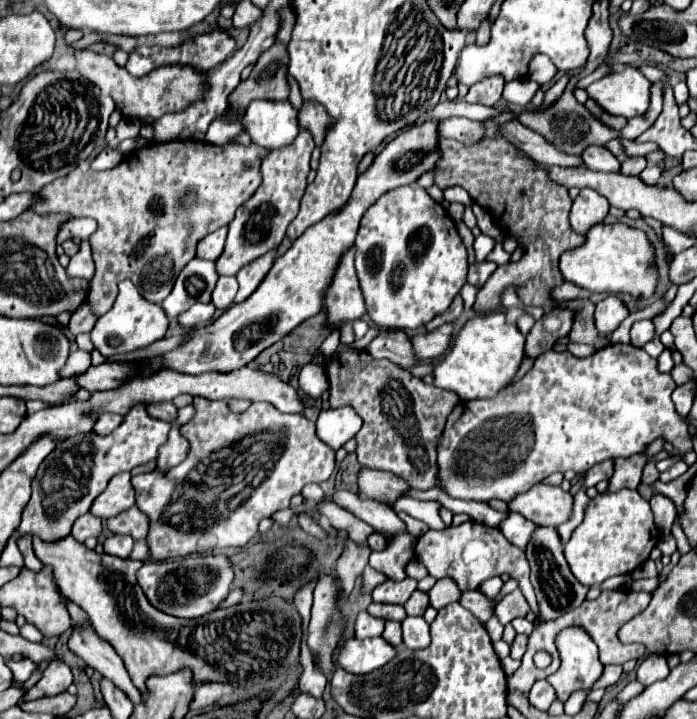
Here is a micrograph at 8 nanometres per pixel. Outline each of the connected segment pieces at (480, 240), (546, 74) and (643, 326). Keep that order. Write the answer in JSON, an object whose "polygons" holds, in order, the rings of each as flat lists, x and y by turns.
{"polygons":[[[480,234,475,239,475,255,477,255,477,261,485,261,487,255,493,251,495,247,495,240,487,235]],[[535,55,529,63,529,77,539,85,545,85,547,81,551,81,555,73,557,69,553,67,551,59,547,59,547,55]],[[643,319,643,321,633,323,633,327,631,327,631,343,635,347,643,347,653,337,655,337,655,327,653,327,653,323,649,319]]]}

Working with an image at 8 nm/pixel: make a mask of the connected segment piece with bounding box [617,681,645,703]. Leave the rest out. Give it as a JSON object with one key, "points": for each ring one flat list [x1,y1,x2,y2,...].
{"points":[[629,681,629,683,625,685,625,689,617,695,617,699,619,699,619,703,627,703,627,701,633,699,635,695,639,695,643,689,645,689,645,687,643,687,639,681]]}

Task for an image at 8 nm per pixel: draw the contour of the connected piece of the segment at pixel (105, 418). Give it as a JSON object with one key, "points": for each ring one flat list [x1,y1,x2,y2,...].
{"points":[[103,413,103,415,97,419,93,431,99,433,99,435,107,435,107,433,111,433,115,427,119,427,121,421,123,421,121,415,115,415,115,413]]}

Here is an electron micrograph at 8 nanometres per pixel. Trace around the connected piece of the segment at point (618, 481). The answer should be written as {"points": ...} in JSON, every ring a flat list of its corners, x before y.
{"points":[[647,447,639,455,631,455,631,457,623,457,623,459,613,459,615,473,609,479,609,491,619,491,623,487,627,487,627,489,637,489,639,487,643,469,647,465,647,455,645,453,647,453]]}

